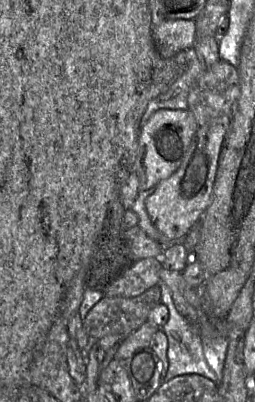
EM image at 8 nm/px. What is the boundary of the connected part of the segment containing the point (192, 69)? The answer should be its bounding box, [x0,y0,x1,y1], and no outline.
[141,50,202,126]

